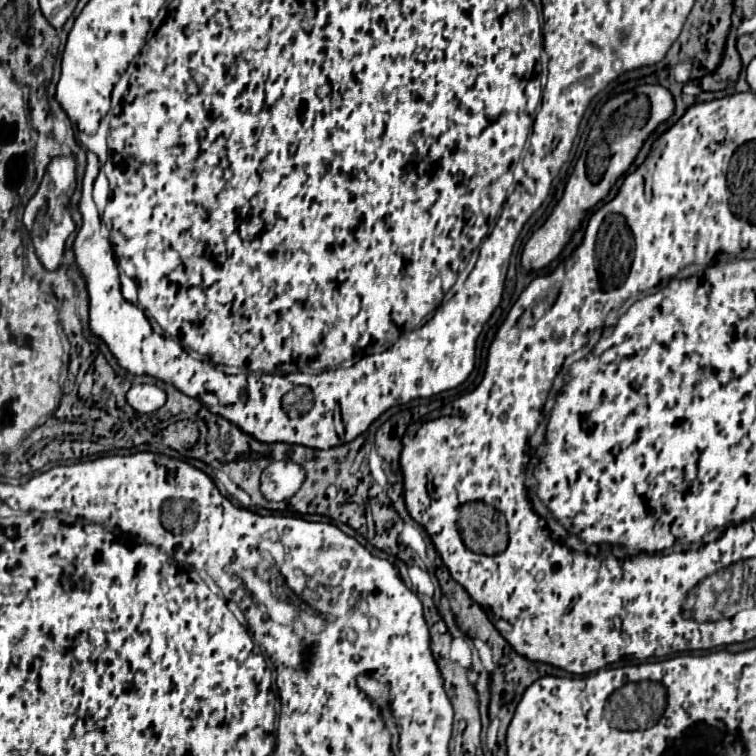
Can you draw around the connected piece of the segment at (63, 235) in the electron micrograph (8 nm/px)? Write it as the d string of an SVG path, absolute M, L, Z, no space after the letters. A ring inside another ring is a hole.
M75 155L53 157L51 163L47 165L47 171L43 175L43 181L41 181L37 193L25 205L23 223L25 223L27 231L29 231L29 235L33 237L33 245L35 245L37 257L41 259L45 269L49 269L49 271L59 267L59 263L63 259L65 241L75 231L75 223L71 219L71 213L69 213L69 197L73 195L75 183L77 183L75 169L77 169Z

